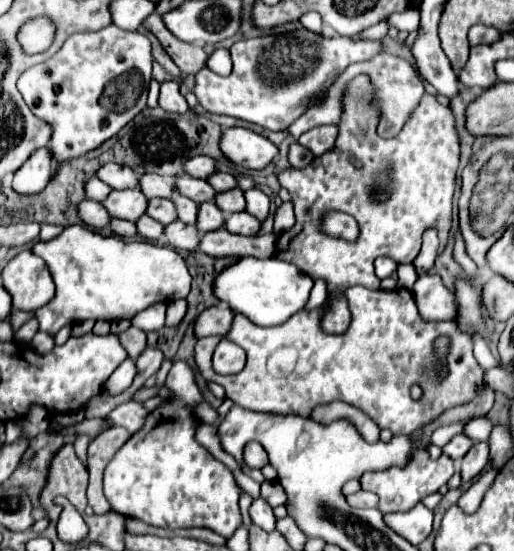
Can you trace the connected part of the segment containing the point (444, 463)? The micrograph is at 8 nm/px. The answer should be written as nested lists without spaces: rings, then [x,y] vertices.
[[[418,451],[418,453],[414,453],[414,457],[406,469],[390,467],[380,473],[364,473],[360,477],[360,483],[362,483],[364,491],[372,491],[380,497],[378,509],[382,513],[392,513],[392,511],[412,509],[416,503],[422,501],[422,497],[426,497],[426,495],[438,491],[442,485],[446,485],[452,475],[454,475],[454,461],[450,457],[440,455],[436,461],[432,461],[428,451]]]

